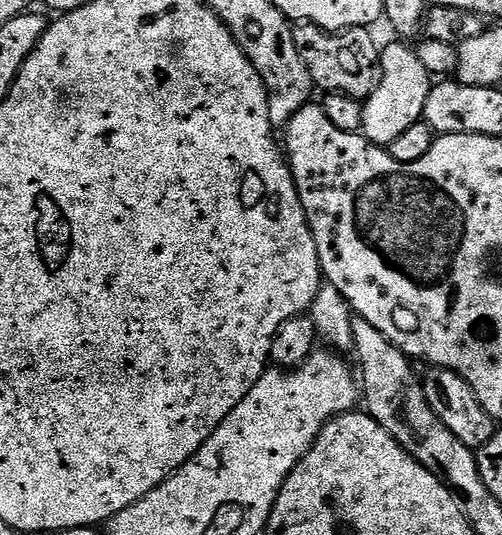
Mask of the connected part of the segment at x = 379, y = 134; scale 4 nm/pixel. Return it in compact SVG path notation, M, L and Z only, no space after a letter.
M411 44L384 45L380 50L380 66L382 79L378 87L363 102L364 127L363 134L375 145L386 147L398 139L410 127L421 124L426 101L430 99L430 91L434 77L428 73L419 59L417 50Z

